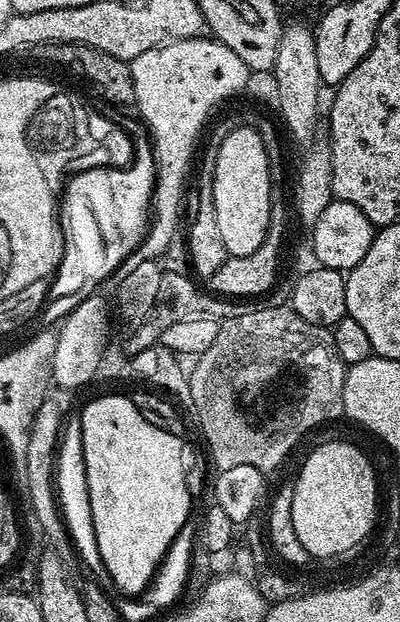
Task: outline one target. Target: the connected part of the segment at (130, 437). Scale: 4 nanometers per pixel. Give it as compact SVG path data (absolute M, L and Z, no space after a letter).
M131 396L96 397L78 413L82 423L84 466L88 480L88 498L98 539L98 551L113 586L124 593L143 594L152 583L152 576L166 555L180 528L190 520L192 497L188 494L188 477L184 474L184 441L154 427L138 411Z

